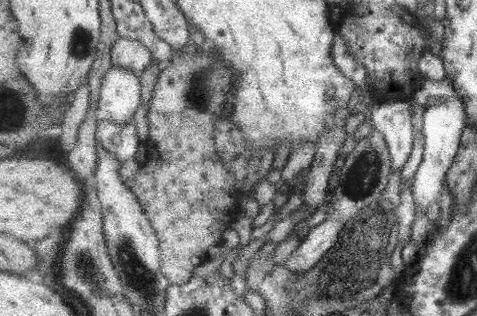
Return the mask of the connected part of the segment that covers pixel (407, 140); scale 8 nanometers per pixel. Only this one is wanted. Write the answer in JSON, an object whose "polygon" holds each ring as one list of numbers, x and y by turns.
{"polygon":[[374,98,371,109,372,128,384,135,384,140,388,144,391,154,392,170,402,170,414,150,414,128,412,127,412,108,414,103,404,101,390,101,386,103,381,98]]}

